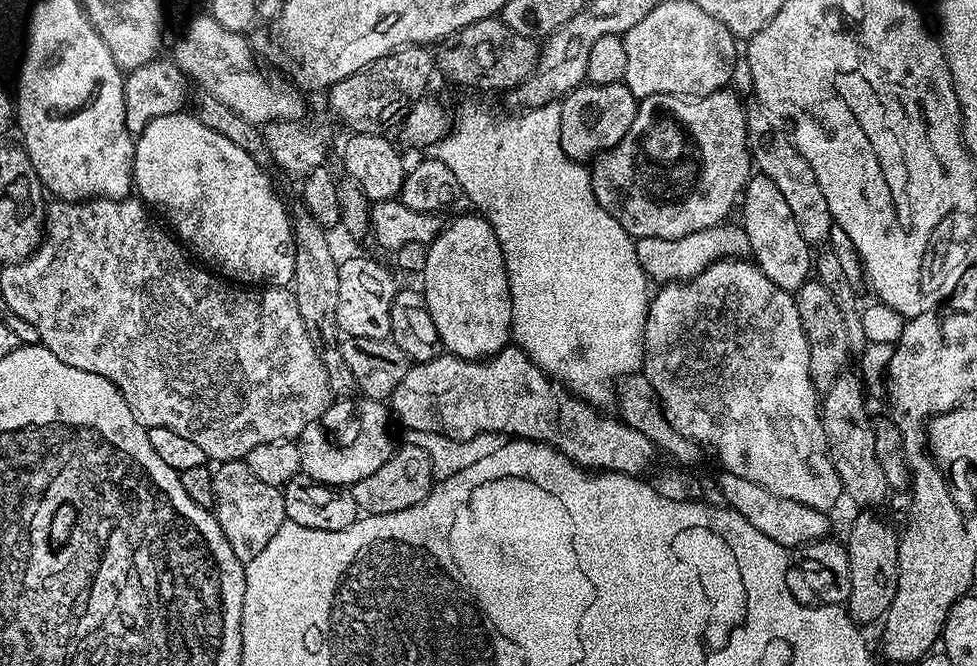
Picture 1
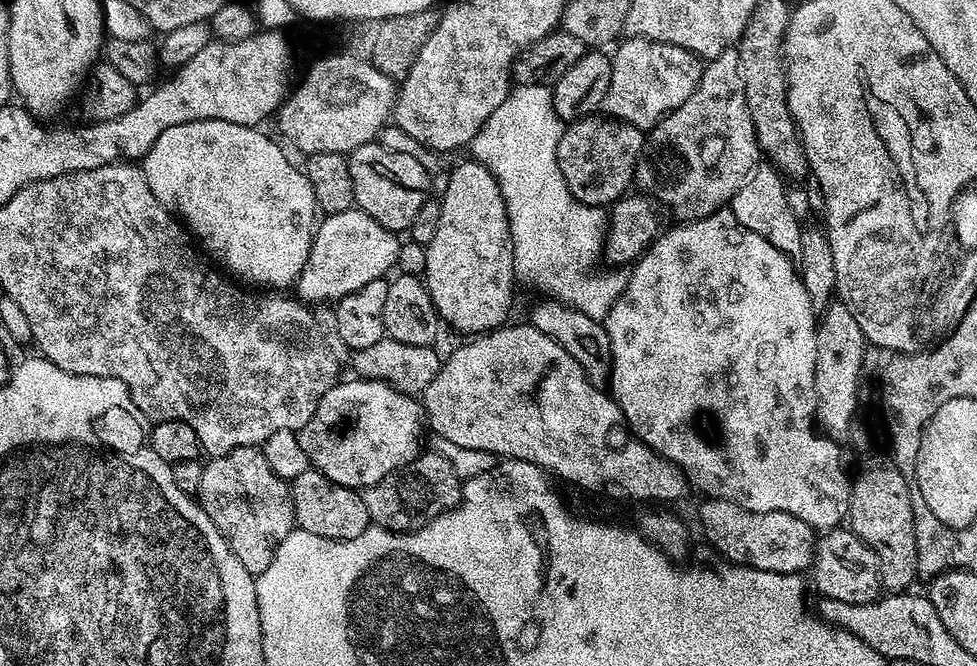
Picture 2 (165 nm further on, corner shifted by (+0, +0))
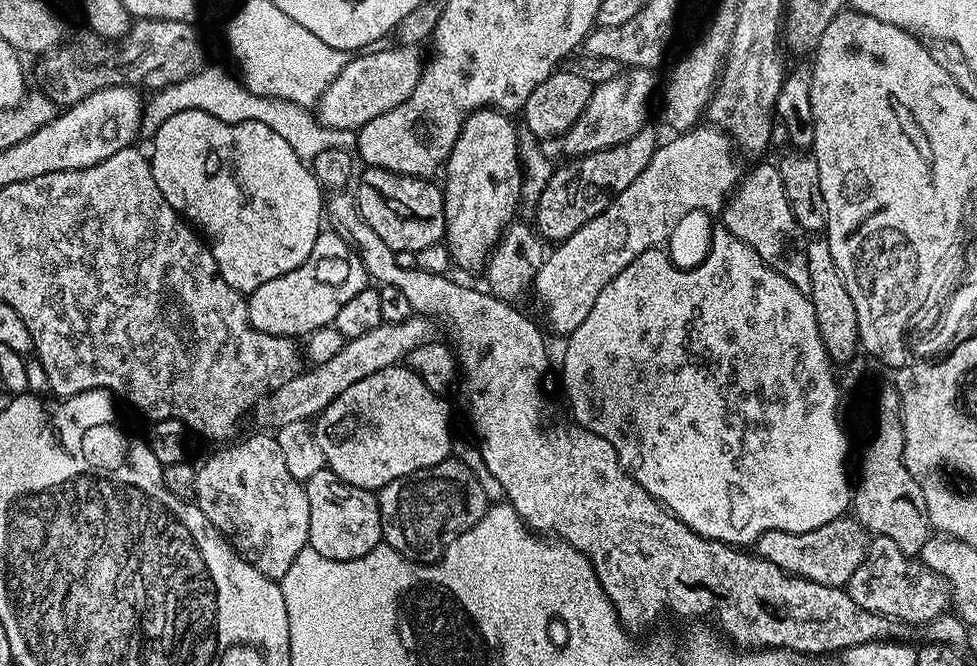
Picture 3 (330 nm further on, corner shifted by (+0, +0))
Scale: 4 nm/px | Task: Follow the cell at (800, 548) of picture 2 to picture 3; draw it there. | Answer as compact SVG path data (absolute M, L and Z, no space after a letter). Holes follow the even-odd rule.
M845 514L839 520L826 522L826 526L818 526L818 530L766 530L766 534L756 539L754 552L766 562L774 562L774 566L778 566L783 572L789 572L791 576L822 582L822 586L844 588L850 582L850 574L858 570L869 539L869 533L860 521Z

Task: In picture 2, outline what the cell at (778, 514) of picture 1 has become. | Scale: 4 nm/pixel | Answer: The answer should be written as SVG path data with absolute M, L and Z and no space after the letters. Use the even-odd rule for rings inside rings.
M530 322L524 324L505 323L499 328L495 328L493 332L485 332L477 335L469 344L464 344L461 348L453 350L449 356L443 357L438 374L434 376L434 382L430 382L430 386L426 386L426 390L422 393L422 407L426 417L426 424L435 435L446 438L449 442L454 442L457 446L464 446L468 450L489 451L490 454L497 458L505 460L521 460L522 462L530 462L534 466L543 468L549 474L561 476L568 484L573 484L576 488L581 488L584 492L593 492L596 496L609 496L612 500L657 500L657 505L668 506L671 500L680 500L687 492L690 492L690 485L684 471L674 462L670 462L666 458L662 458L650 446L646 446L644 441L639 438L627 438L620 444L620 432L616 427L621 427L622 417L620 408L616 405L616 401L604 388L596 388L586 378L586 374L582 370L582 366L578 366L578 362L574 362L574 358L570 358L570 354L566 354L566 350L562 350L562 346L558 346L558 342L554 342L554 338L546 338L546 334L542 334L542 330L538 330Z

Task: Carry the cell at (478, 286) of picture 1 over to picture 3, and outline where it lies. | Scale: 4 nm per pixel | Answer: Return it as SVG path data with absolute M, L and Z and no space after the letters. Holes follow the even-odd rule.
M479 108L466 118L452 152L443 165L444 180L444 235L448 246L448 255L453 265L460 268L485 267L493 248L500 241L504 229L513 223L516 207L522 204L522 161L520 158L519 137L512 125L513 117L501 112L499 108Z

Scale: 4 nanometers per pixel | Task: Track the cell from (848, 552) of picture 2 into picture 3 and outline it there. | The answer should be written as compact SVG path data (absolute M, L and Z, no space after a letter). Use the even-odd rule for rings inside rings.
M872 536L862 562L846 586L850 598L874 614L890 616L909 626L923 626L934 618L945 615L950 608L948 585L937 572L931 572L918 558L902 554L891 538Z

